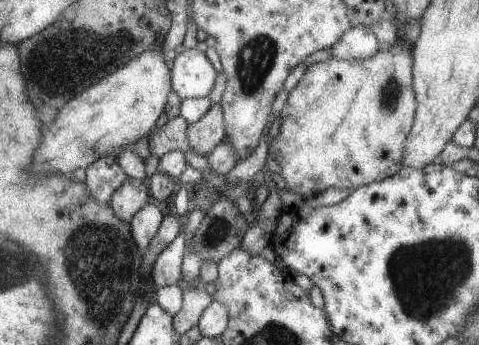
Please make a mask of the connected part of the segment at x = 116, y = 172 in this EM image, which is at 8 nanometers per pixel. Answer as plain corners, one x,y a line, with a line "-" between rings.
112,157
92,161
85,168
84,186
97,203
106,204
111,194
128,178

